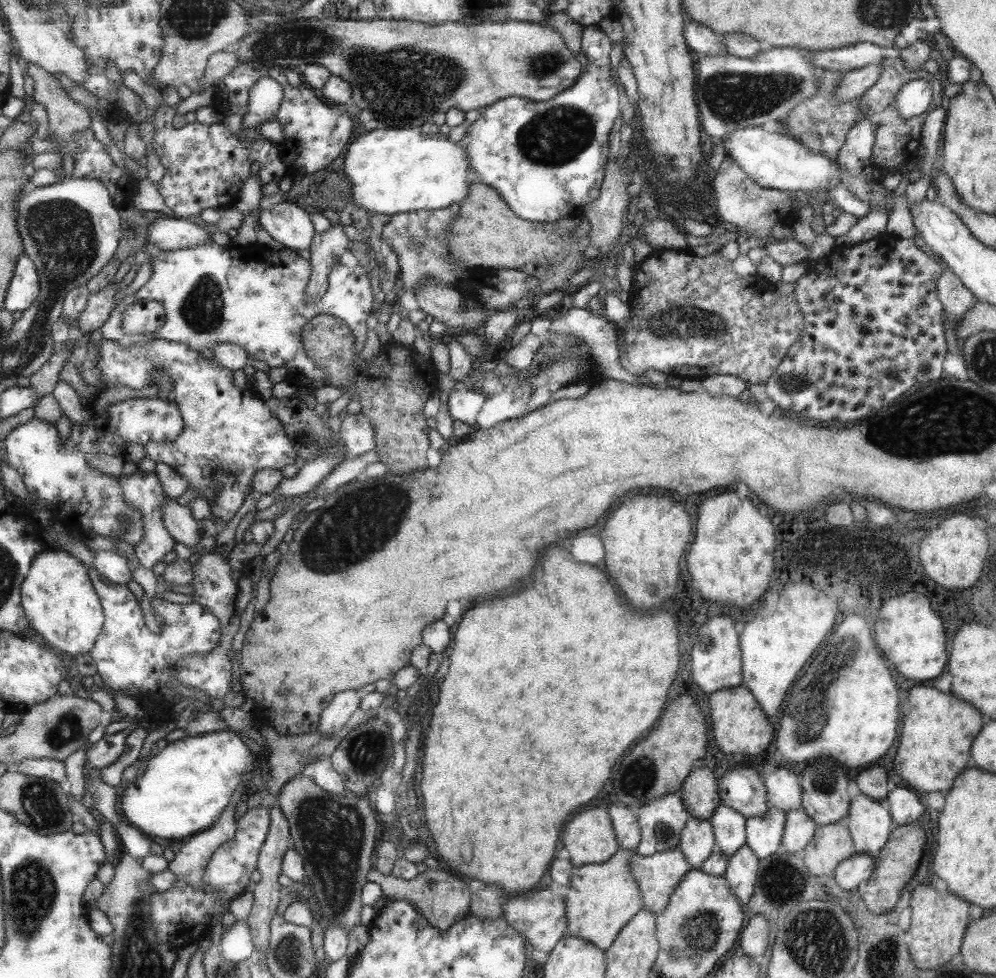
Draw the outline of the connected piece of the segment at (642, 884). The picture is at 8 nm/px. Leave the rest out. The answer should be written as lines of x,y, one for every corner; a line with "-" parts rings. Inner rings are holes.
679,846
651,856
633,858
629,868
644,898
644,908
649,912
660,915
668,906
677,883
691,871
687,859

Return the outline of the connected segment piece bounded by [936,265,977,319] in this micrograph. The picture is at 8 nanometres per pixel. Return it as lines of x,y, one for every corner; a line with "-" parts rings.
944,266
944,272
936,283
936,291
939,293
939,300
945,308
947,316
957,319
966,314
976,304
973,294
963,286
951,270

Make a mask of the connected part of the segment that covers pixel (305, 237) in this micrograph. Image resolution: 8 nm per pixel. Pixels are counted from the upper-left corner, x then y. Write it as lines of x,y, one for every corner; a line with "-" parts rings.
287,202
260,209
258,224
275,242
291,251
309,249
315,234
309,213

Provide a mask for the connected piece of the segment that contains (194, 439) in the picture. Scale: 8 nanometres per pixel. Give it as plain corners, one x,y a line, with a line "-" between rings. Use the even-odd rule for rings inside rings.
152,338
144,342
139,342
139,344
135,344
133,347
123,347
123,345
119,344
119,341
103,339
103,341
99,341
99,361
95,363
95,367
99,369
102,375
101,383
103,385
100,387
101,391
105,388
115,388
115,386
123,386
133,390
147,389
153,385
152,376
155,373
164,373
164,376
167,376
169,381
172,381
172,388
175,395
173,400
180,410
183,425
182,431
177,435
175,440
170,442
169,450
153,450
153,456
149,454
149,450
145,450
145,457
151,458
151,460
154,460
156,463
163,462
163,464
167,464
167,466
172,468
181,478
185,478
185,480
189,482
187,490
193,490
193,492
197,494
197,497
203,496
203,498
206,498
209,506
211,506
210,514
212,514
213,517
220,518
221,521
228,522
234,516
236,510
243,504
245,496
249,494
253,475
255,475
257,471
260,471
261,469
281,470
281,468
287,466
287,464
298,463
296,449
293,448
292,441
289,440
287,433
283,432
284,425
281,424
281,421
277,419
277,417
273,416
271,411
265,408
265,404
261,404
259,398
255,398
255,396
258,395
257,391
253,387
246,387
243,391
237,390
237,388
231,384
231,370
222,368
212,359
201,357
197,351
193,351
192,348
189,348
189,345
186,342
178,343
161,338

